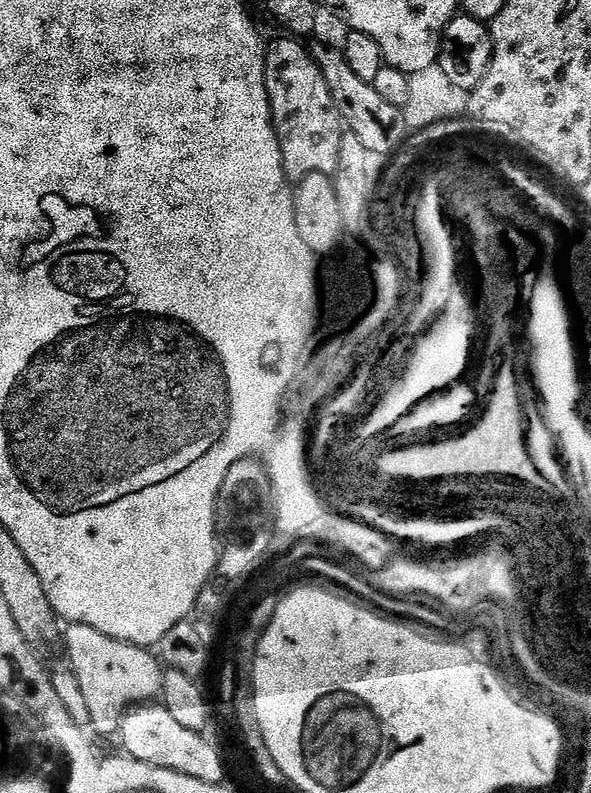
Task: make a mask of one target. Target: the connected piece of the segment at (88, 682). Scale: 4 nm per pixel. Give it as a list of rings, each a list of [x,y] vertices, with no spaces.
[[[68,624],[66,630],[68,630],[64,636],[64,648],[68,651],[66,661],[77,676],[78,685],[81,686],[83,697],[86,698],[90,726],[104,736],[115,737],[120,730],[120,717],[129,708],[155,701],[161,695],[164,682],[161,661],[147,648],[139,648],[136,644],[128,644],[124,640],[111,640],[106,634],[85,624]]]

